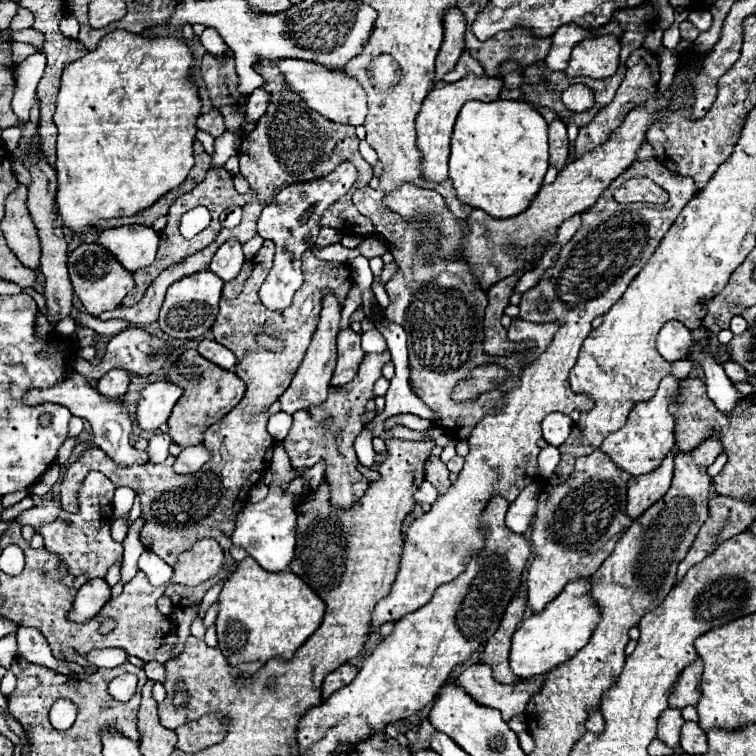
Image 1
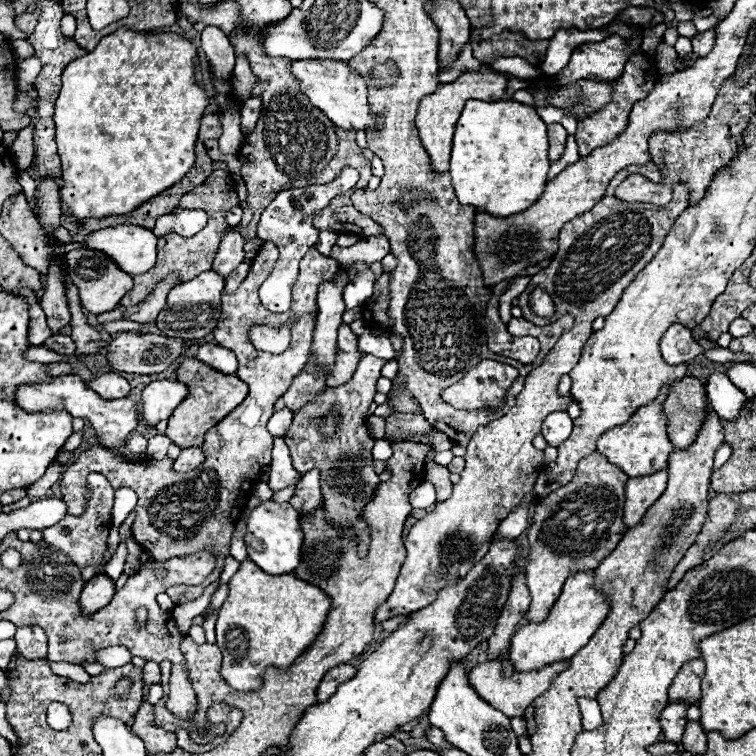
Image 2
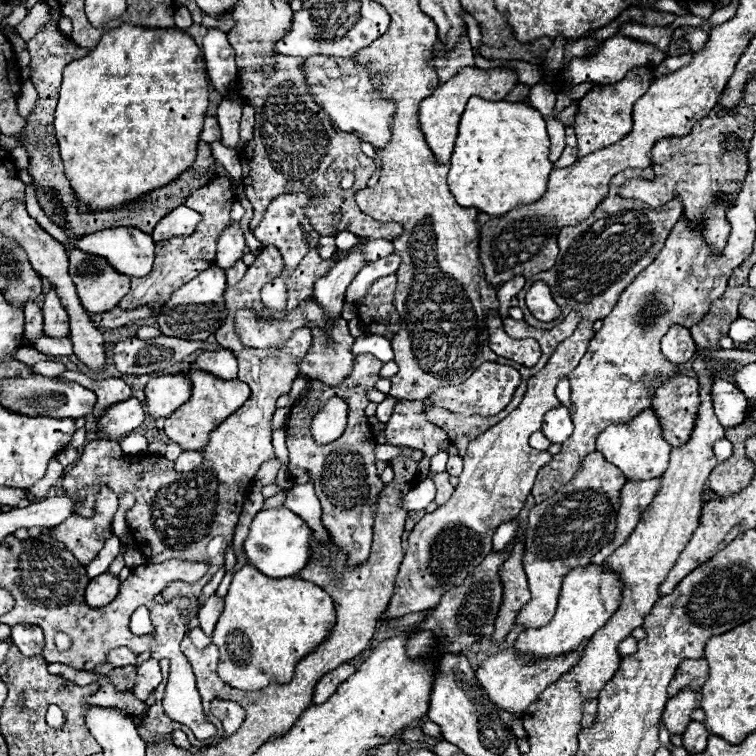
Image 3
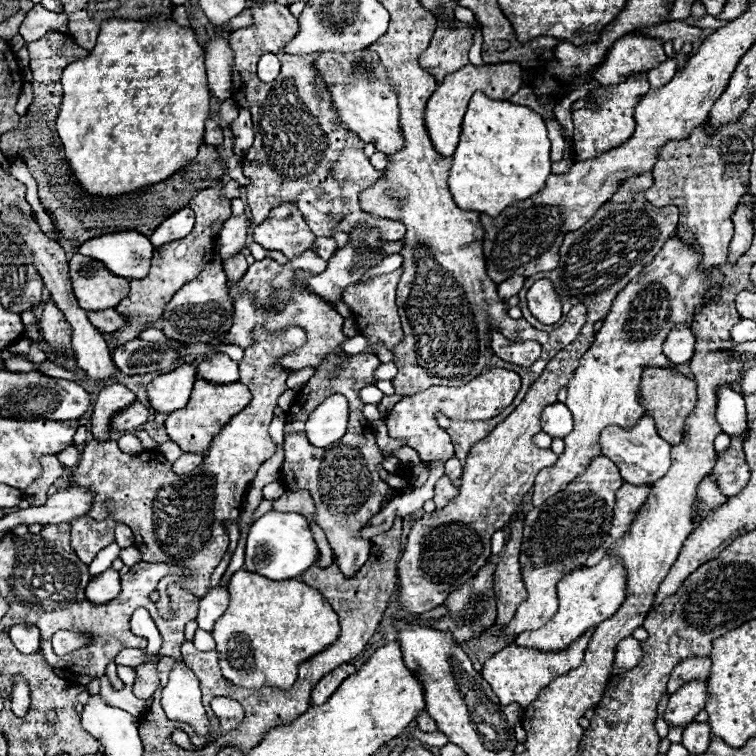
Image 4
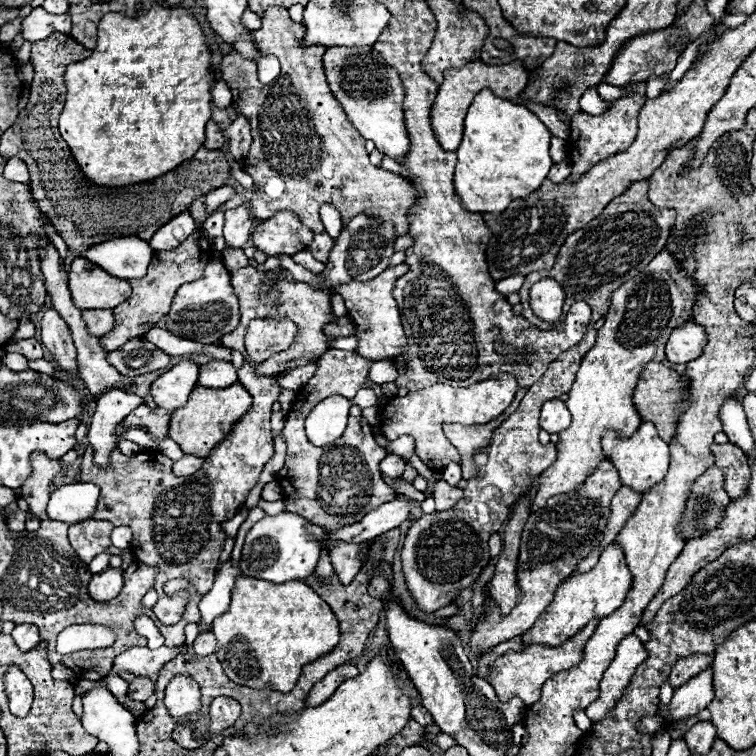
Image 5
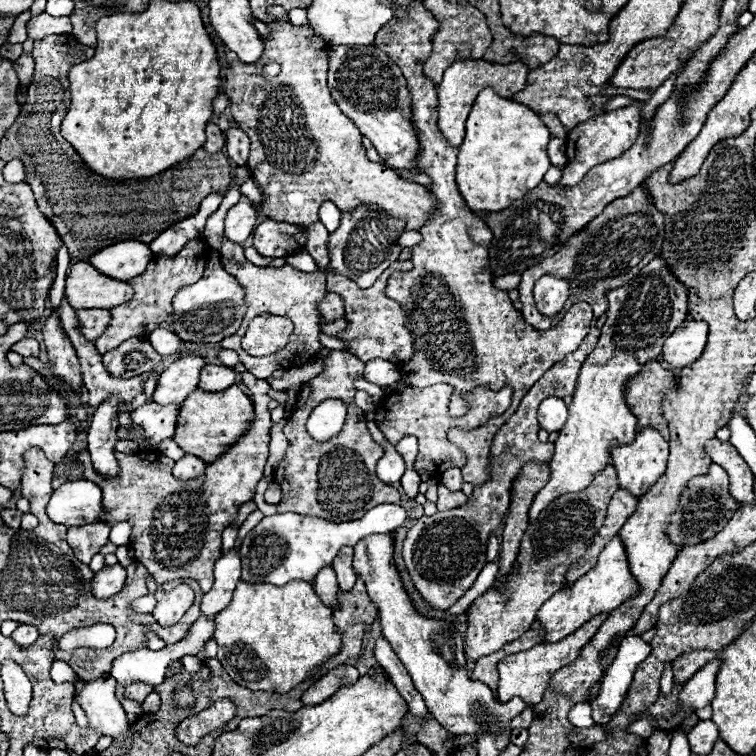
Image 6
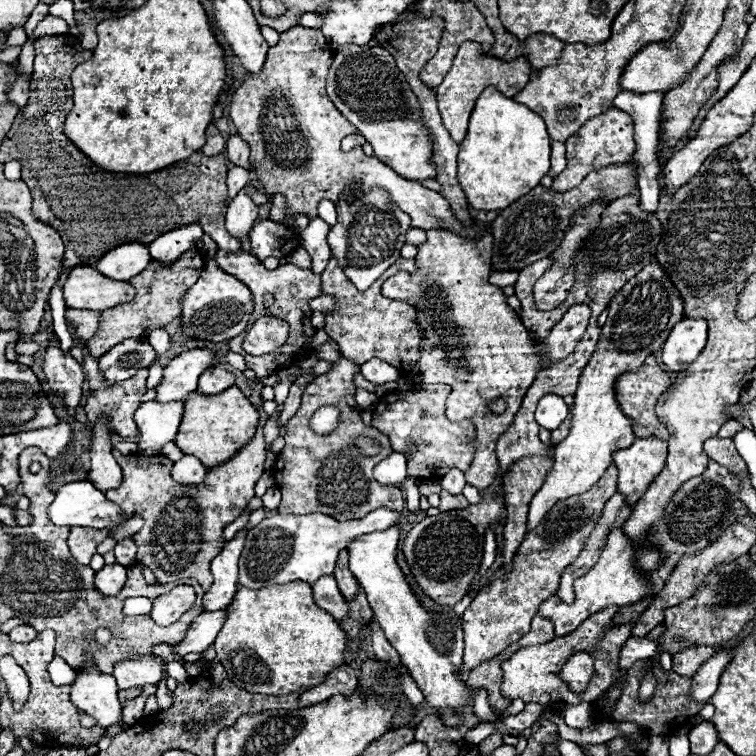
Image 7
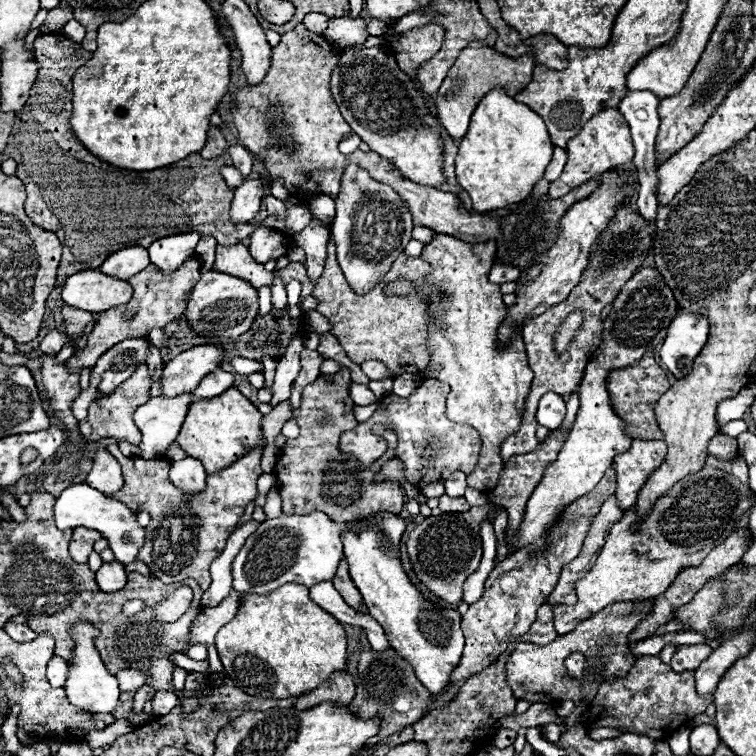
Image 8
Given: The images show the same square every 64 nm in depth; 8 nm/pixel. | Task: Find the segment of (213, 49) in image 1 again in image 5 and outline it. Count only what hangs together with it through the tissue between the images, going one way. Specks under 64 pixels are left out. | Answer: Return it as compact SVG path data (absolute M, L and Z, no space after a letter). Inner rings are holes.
M216 70L216 82L214 82L214 86L212 86L212 102L216 104L216 108L220 108L220 110L224 110L224 108L228 108L230 106L230 92L228 92L228 86L224 84L224 80L220 78L220 72Z

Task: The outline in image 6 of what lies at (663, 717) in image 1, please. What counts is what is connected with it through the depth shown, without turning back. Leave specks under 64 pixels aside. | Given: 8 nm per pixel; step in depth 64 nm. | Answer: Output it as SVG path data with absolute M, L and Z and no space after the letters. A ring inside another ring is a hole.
M720 658L710 660L704 668L700 668L682 688L680 692L680 704L692 706L694 710L704 708L712 702L716 692L716 674L720 668Z

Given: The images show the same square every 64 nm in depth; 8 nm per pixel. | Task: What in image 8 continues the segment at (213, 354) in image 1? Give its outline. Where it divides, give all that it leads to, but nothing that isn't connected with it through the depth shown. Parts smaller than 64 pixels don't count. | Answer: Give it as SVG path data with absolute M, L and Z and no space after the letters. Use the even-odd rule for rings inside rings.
M218 370L218 372L212 372L212 374L204 376L204 380L198 384L194 396L198 400L202 400L202 398L216 398L216 396L220 396L222 392L226 392L232 386L234 386L234 376L230 372Z

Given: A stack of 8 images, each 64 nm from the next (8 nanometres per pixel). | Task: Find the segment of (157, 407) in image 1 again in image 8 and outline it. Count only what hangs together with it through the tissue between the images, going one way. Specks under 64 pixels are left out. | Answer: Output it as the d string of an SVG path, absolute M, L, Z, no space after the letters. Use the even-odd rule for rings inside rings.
M214 344L192 346L190 350L178 354L164 366L162 374L162 396L178 396L194 392L200 380L218 370L226 360L224 350Z

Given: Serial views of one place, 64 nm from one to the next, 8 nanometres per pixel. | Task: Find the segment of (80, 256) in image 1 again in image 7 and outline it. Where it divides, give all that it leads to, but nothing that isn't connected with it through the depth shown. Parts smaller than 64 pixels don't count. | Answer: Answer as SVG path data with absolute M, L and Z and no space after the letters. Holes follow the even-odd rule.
M90 266L74 268L64 282L64 300L68 308L104 312L134 298L134 288L128 282L116 282L102 276Z

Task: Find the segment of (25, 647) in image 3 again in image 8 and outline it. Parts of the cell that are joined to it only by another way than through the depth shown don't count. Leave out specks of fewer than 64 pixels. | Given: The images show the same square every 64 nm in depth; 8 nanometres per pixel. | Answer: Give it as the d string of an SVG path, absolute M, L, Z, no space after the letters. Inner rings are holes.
M8 620L8 624L4 624L4 630L16 642L32 642L36 638L36 634L28 628L28 624L16 624L16 622Z

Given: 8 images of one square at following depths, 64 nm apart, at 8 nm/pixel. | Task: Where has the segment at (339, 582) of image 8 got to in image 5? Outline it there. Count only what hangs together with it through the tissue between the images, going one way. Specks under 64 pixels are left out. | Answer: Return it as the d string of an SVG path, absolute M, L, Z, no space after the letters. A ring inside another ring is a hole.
M338 542L330 552L330 560L334 564L338 580L342 584L350 584L362 568L360 566L360 544Z

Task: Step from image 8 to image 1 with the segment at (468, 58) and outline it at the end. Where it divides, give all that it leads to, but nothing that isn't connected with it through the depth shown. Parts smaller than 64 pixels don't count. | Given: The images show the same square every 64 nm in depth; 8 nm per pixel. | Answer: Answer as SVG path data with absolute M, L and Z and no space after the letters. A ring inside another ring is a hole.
M466 74L462 80L452 82L452 84L442 84L434 88L422 102L422 108L416 116L416 132L418 132L418 148L422 152L422 170L428 180L446 180L448 178L448 156L450 156L450 136L452 128L456 122L456 116L460 108L468 100L482 100L482 102L494 102L498 100L502 90L502 78L492 78L492 76L476 76L476 74Z

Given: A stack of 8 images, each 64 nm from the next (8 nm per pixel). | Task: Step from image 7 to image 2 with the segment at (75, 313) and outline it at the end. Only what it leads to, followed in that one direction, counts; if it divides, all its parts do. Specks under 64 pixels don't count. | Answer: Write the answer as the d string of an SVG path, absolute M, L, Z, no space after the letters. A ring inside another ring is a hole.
M176 276L164 278L144 302L140 302L136 306L130 306L130 308L118 306L112 312L104 312L104 314L96 316L96 322L98 324L108 324L108 322L114 322L114 320L134 320L134 322L140 322L140 324L154 322L156 316L160 314L160 308L164 308L168 290L174 286L174 282L176 282Z

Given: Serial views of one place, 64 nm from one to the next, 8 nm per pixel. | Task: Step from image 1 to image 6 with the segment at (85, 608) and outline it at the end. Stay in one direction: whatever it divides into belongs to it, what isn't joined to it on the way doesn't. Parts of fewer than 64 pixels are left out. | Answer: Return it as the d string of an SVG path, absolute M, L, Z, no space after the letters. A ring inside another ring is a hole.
M116 564L116 566L104 566L100 572L96 572L92 580L92 592L96 598L110 598L118 594L124 588L126 580L126 568Z

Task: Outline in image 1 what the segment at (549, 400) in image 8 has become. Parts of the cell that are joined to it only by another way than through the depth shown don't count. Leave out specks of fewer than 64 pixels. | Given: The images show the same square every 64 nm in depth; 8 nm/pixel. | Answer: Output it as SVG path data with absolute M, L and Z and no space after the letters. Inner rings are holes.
M552 412L544 418L542 422L542 434L544 434L544 440L550 444L550 446L560 446L566 442L566 438L570 436L570 430L572 430L572 420L570 416L562 414L562 412Z

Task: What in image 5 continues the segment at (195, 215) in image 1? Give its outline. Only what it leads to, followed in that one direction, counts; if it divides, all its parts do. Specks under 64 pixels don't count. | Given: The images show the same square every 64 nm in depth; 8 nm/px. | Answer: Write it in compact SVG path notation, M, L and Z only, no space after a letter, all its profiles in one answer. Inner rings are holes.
M182 212L180 216L176 216L168 224L164 224L156 232L156 236L152 236L150 246L156 252L164 252L164 250L176 248L176 244L182 244L188 236L192 236L194 230L196 230L196 222L190 216L190 212Z

